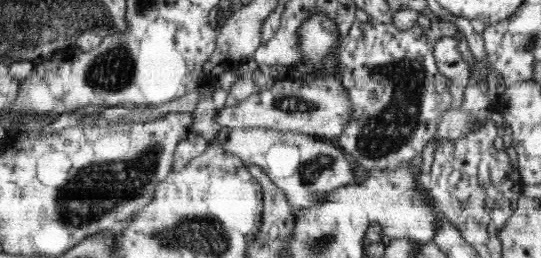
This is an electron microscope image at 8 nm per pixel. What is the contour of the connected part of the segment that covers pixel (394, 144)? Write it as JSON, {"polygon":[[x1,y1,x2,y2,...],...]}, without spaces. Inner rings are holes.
{"polygon":[[436,19,430,22,427,31,418,23,406,31,400,30,393,23,383,24,372,20,355,20,352,23,346,42,336,59,337,77,350,93,350,100,355,107,355,118,347,123,343,134,339,135,336,141,352,156,352,163,356,161,358,165,372,172,393,169,421,154,428,141,435,138,439,121,447,110,452,109,451,103,454,101,450,88,451,80,440,74,436,65,435,42,440,38,454,38,457,41,457,50,462,59,469,66,472,65,472,77,469,79,474,78,476,58,456,23]]}

